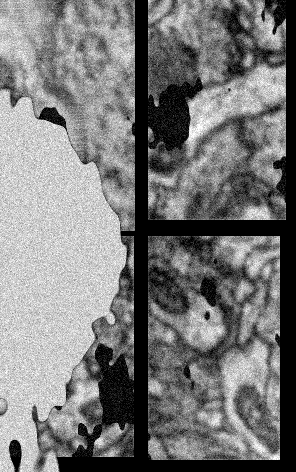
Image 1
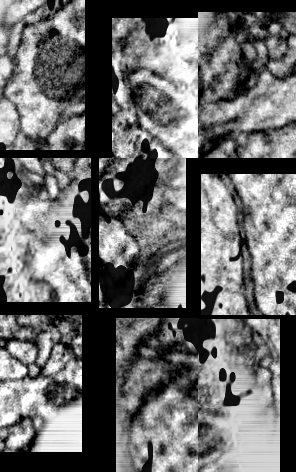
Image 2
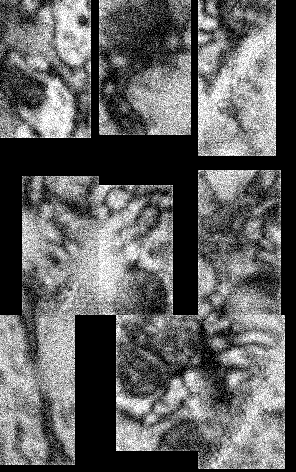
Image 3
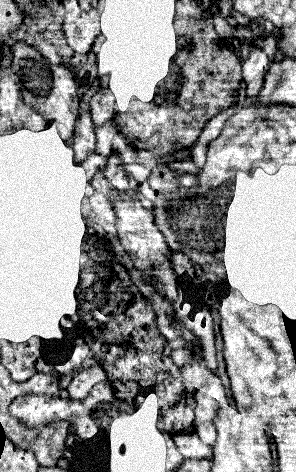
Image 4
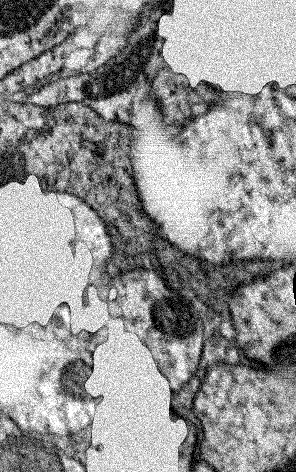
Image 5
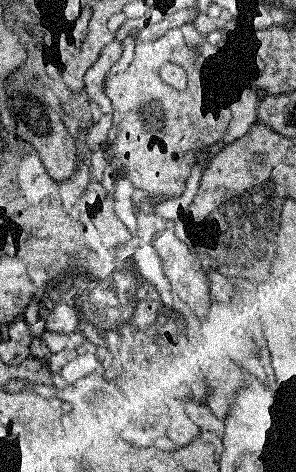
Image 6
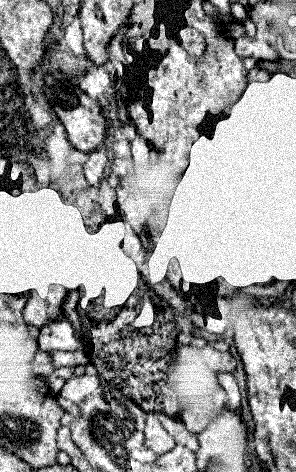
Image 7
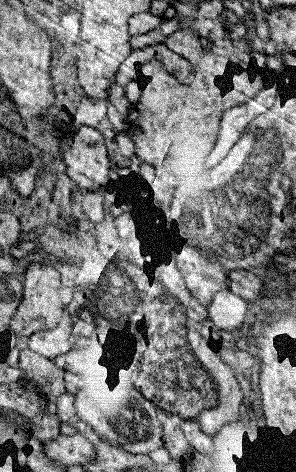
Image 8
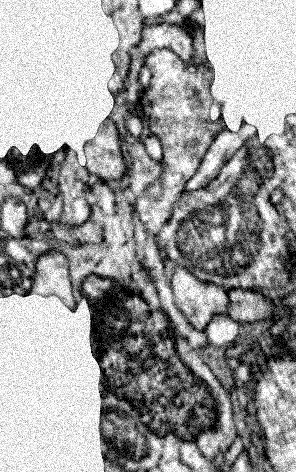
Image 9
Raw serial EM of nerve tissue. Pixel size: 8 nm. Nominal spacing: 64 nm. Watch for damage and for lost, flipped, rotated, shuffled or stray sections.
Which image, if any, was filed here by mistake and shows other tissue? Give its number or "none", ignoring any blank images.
5

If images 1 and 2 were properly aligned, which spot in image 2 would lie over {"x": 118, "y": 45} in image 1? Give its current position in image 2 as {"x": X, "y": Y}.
{"x": 194, "y": 433}

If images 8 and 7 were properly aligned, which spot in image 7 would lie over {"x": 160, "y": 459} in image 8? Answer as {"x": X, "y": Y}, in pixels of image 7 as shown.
{"x": 148, "y": 462}

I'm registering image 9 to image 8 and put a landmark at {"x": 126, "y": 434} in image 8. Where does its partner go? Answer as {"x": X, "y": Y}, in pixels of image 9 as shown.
{"x": 119, "y": 451}

